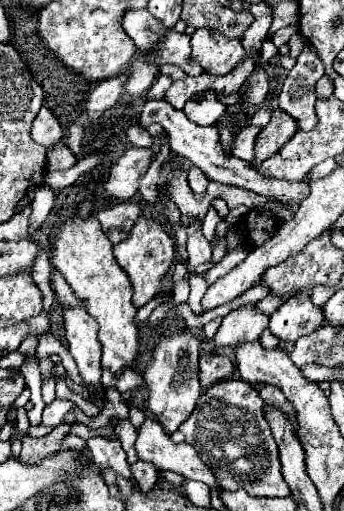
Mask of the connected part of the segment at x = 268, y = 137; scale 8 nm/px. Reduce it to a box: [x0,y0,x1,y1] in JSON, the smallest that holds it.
[251,111,299,165]

